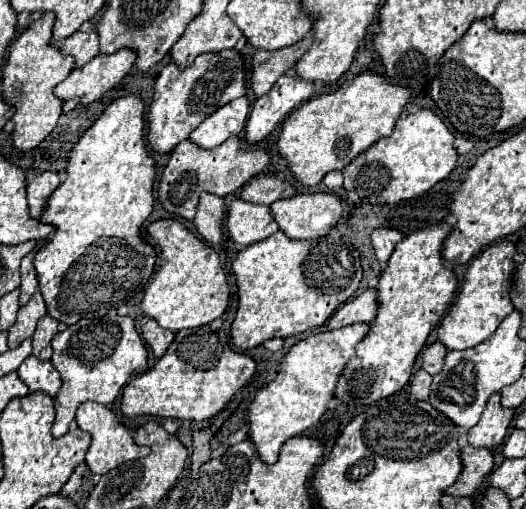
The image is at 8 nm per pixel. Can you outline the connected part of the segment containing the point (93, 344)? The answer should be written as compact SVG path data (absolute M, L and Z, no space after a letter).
M116 310L108 312L104 318L80 320L74 326L68 326L64 332L58 332L52 340L52 350L54 354L50 362L62 378L62 388L54 396L54 438L60 438L68 432L70 422L74 420L74 414L82 402L92 400L104 406L112 404L122 388L148 368L148 350L134 328L134 320L128 316L118 316Z

